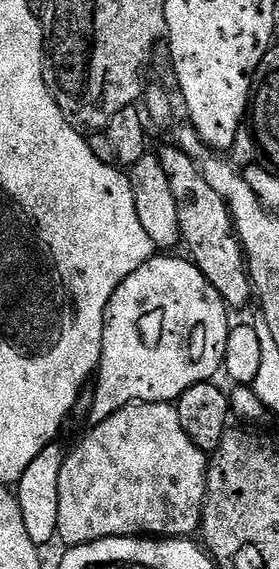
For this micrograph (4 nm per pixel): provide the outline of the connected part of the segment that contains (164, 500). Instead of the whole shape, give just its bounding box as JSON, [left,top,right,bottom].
[58,403,210,547]

